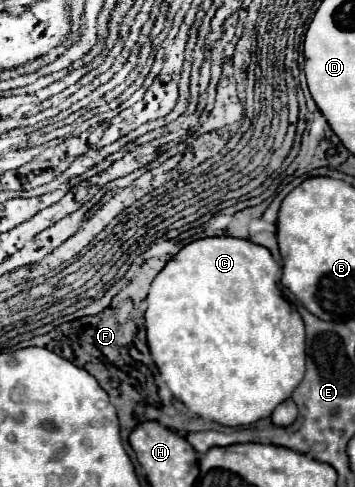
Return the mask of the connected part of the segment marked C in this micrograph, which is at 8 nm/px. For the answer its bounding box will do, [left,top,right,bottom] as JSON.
[146,237,304,427]

